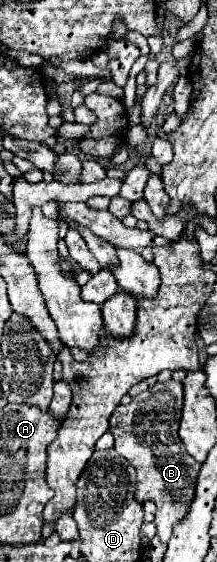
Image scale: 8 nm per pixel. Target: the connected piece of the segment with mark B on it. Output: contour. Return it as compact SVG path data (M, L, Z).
M169 379L165 383L155 383L147 391L133 397L129 405L119 405L111 419L109 431L115 437L115 451L125 457L137 471L137 501L147 497L155 501L155 527L157 537L167 543L171 531L177 523L181 523L193 503L197 473L201 463L189 457L185 445L179 439L179 419L183 409L183 389L181 383Z

